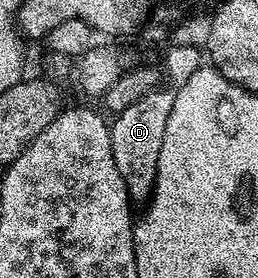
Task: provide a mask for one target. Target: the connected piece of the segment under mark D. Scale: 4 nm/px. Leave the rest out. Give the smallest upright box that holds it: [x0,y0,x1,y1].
[109,87,174,202]

